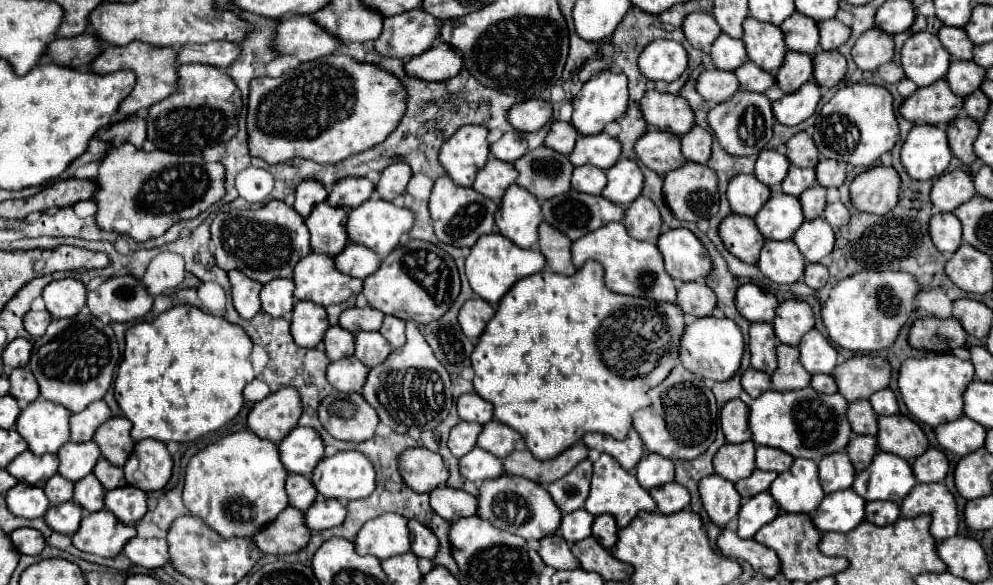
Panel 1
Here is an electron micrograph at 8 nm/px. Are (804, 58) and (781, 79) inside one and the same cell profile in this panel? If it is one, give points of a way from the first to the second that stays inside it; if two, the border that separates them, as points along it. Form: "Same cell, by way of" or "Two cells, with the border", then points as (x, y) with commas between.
Same cell, by way of (791, 71)

